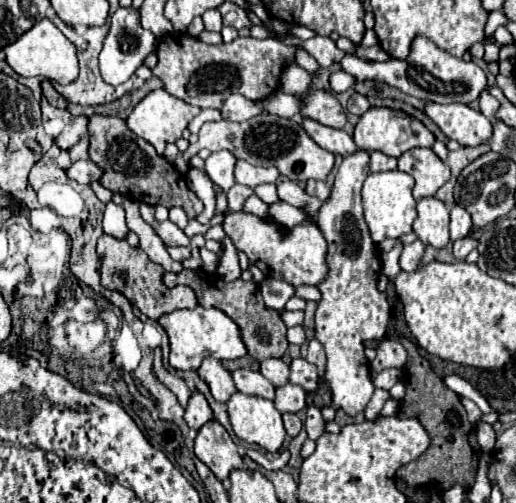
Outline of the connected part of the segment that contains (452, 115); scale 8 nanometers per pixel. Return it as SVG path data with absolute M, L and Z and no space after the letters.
M434 104L424 106L426 114L440 130L460 146L480 146L492 138L492 122L468 104Z

